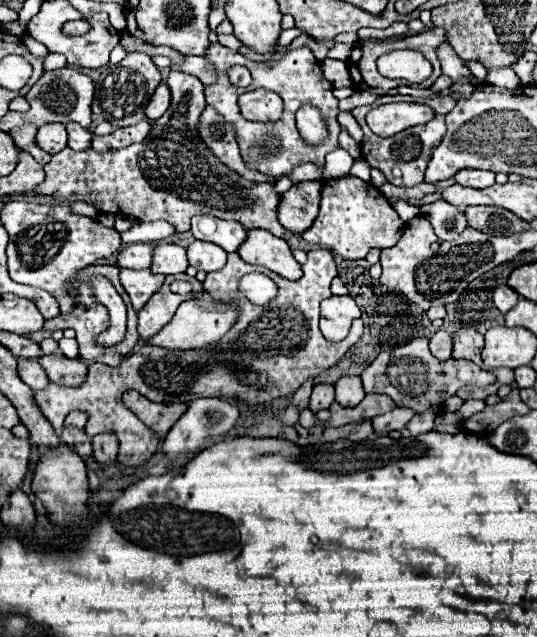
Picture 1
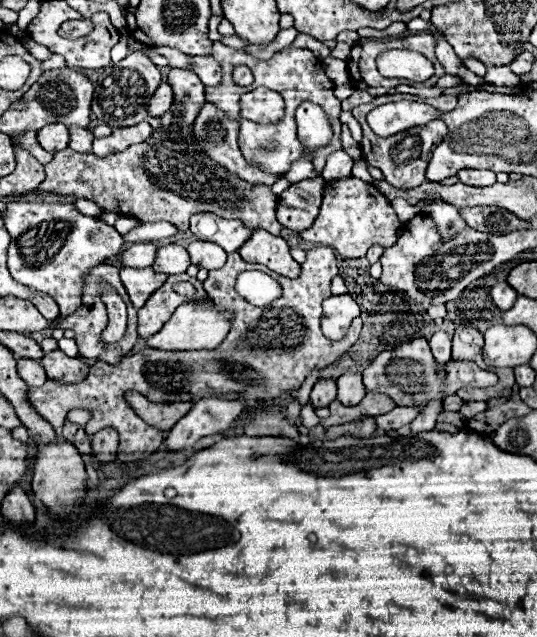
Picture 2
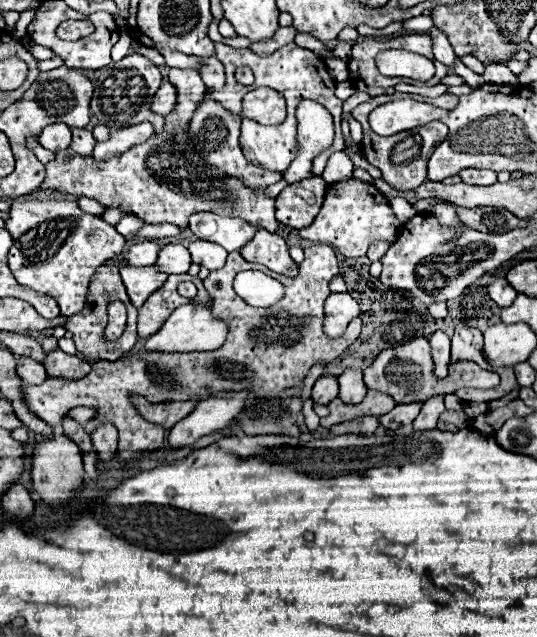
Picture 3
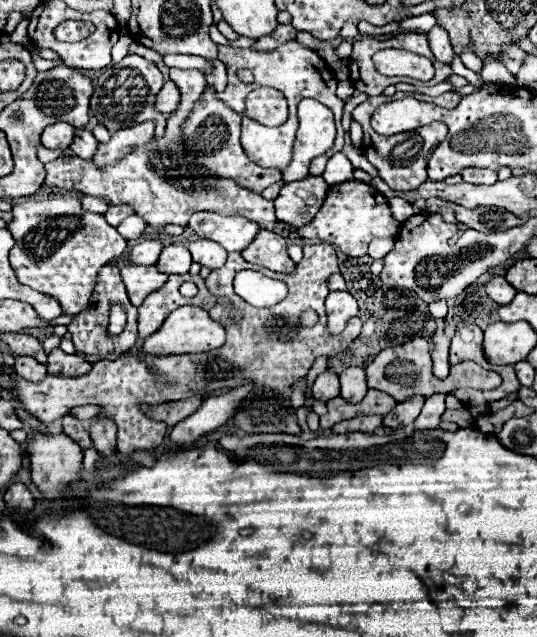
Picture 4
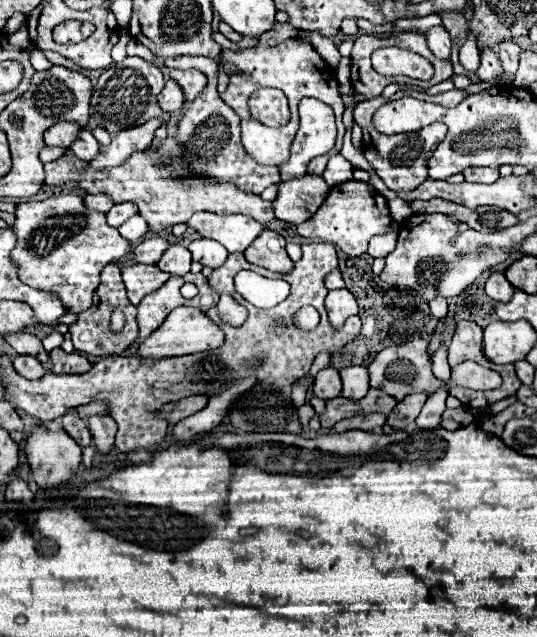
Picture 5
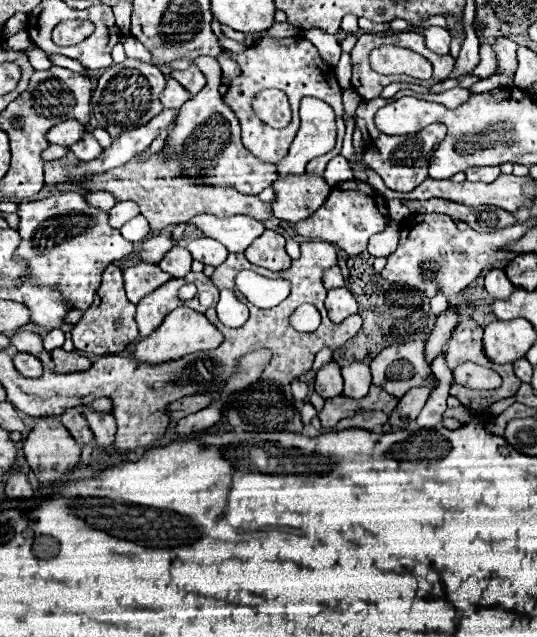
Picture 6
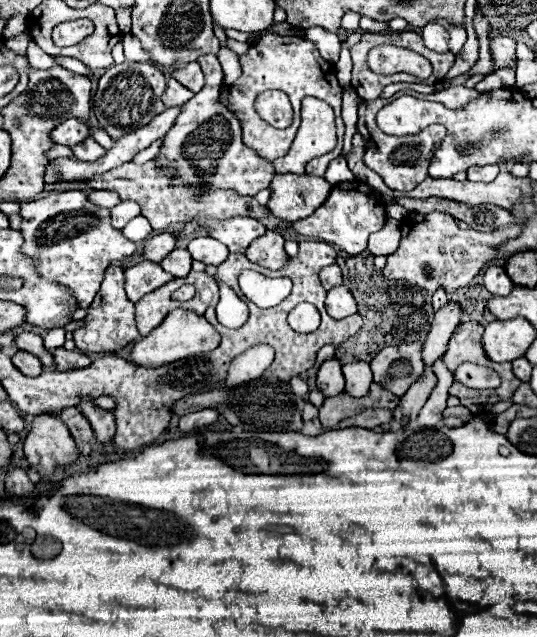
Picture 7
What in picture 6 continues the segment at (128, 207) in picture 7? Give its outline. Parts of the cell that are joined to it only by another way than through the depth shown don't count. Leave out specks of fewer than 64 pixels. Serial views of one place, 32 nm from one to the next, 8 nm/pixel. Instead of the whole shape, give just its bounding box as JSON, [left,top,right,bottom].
[108,202,140,228]

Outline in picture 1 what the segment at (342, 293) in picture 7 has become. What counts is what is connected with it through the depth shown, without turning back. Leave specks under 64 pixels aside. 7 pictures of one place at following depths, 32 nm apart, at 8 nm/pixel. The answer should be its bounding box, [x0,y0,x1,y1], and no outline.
[320,296,360,342]

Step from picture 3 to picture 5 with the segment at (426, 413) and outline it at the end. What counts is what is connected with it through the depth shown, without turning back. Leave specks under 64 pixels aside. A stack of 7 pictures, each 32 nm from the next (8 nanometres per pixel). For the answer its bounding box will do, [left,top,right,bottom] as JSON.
[416,390,448,430]

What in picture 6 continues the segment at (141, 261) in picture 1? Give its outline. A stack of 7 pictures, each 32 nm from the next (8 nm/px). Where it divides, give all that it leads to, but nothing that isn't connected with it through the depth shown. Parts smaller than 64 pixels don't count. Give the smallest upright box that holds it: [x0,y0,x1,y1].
[138,236,174,264]

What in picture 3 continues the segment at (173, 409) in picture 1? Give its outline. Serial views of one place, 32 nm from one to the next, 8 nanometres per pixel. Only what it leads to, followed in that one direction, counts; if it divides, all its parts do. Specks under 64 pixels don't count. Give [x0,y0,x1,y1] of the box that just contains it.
[132,396,196,430]

